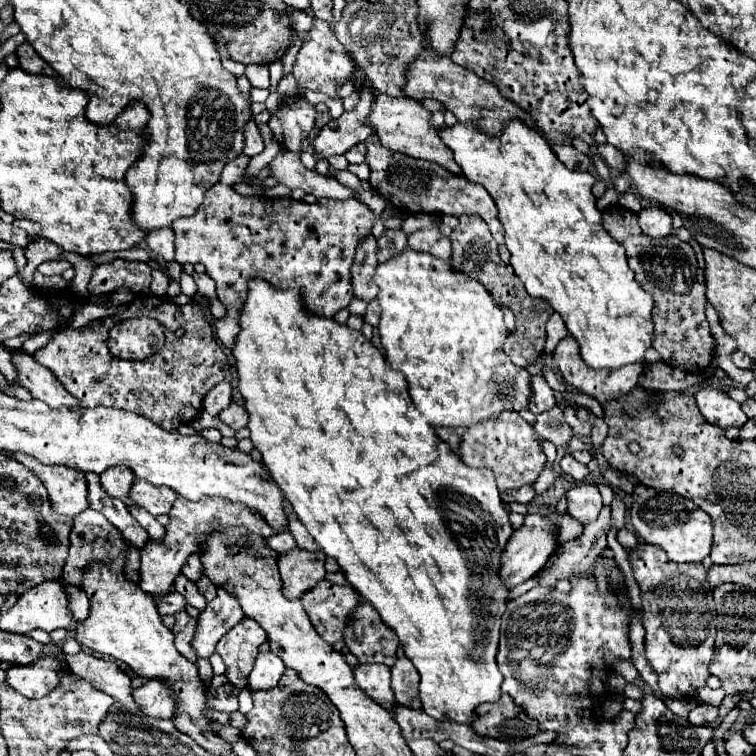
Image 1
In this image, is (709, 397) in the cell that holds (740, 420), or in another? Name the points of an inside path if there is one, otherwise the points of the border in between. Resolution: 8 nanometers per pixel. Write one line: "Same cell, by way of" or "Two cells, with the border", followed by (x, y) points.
Same cell, by way of (740, 418)

